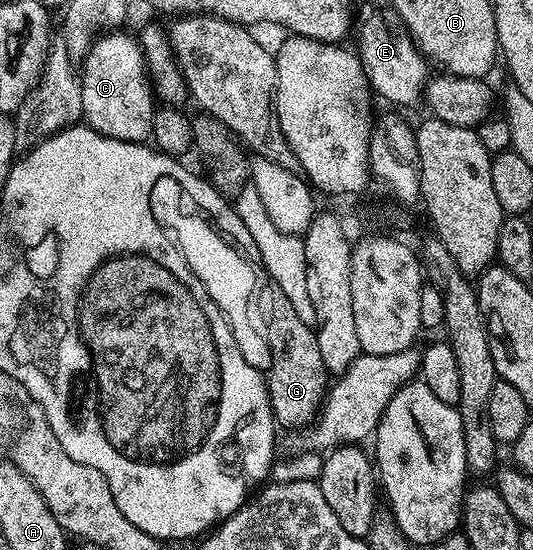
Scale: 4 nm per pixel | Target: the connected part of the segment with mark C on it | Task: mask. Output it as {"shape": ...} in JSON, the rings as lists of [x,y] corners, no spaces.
{"shape":[[[125,32],[102,33],[83,59],[85,70],[83,66],[79,74],[83,118],[91,129],[111,140],[144,143],[153,133],[154,87],[142,43],[121,33]]]}

